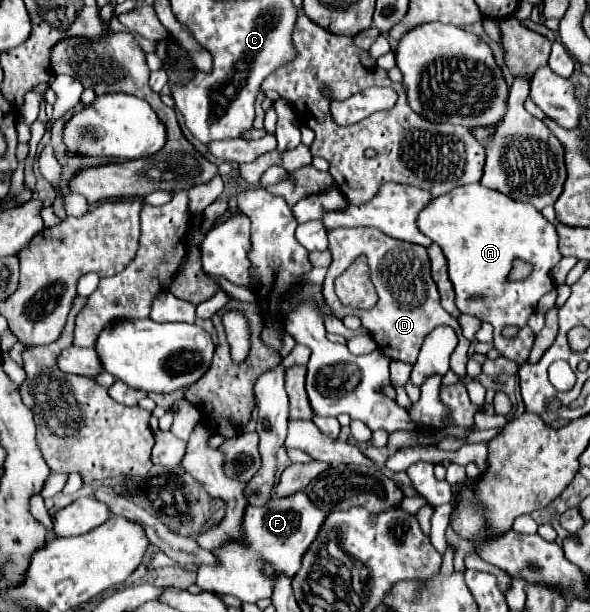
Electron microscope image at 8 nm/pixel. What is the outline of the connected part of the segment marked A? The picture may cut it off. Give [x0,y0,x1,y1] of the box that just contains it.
[417,184,563,364]

